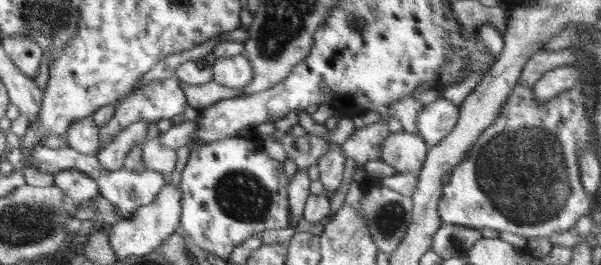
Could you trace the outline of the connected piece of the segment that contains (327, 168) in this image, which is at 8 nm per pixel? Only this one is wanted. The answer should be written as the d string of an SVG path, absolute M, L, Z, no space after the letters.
M332 142L327 147L327 152L321 155L317 163L317 167L320 173L320 179L325 187L325 191L322 196L326 196L329 201L338 189L340 183L342 183L344 175L344 163L347 157L343 154L341 144Z

